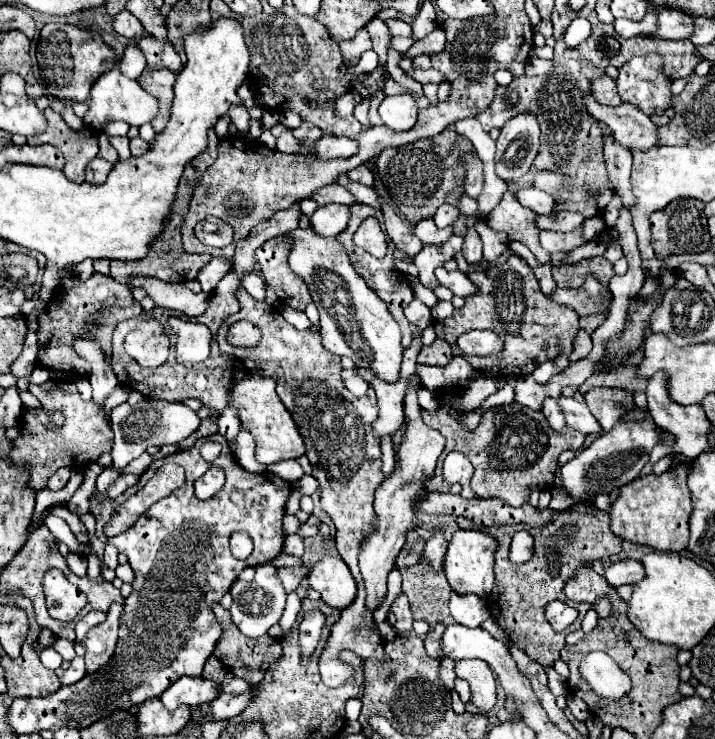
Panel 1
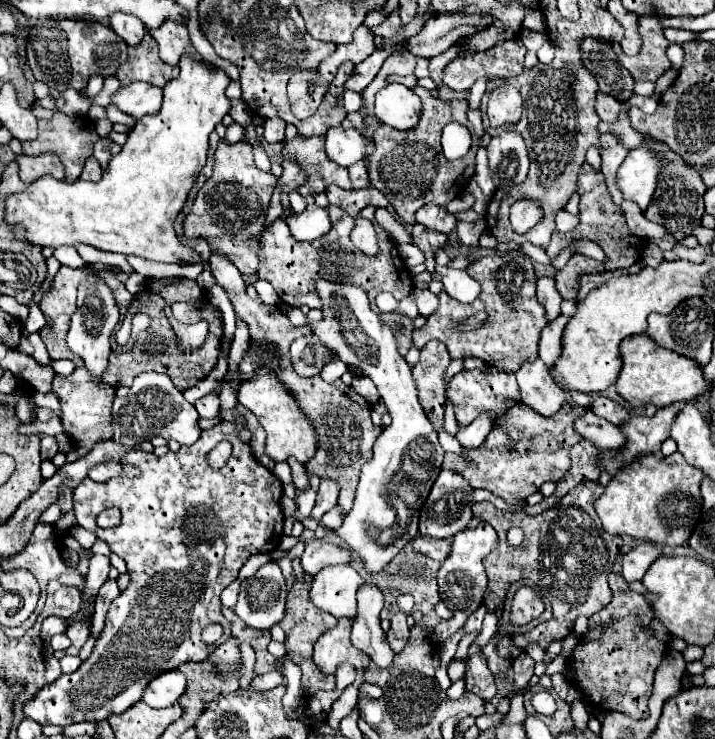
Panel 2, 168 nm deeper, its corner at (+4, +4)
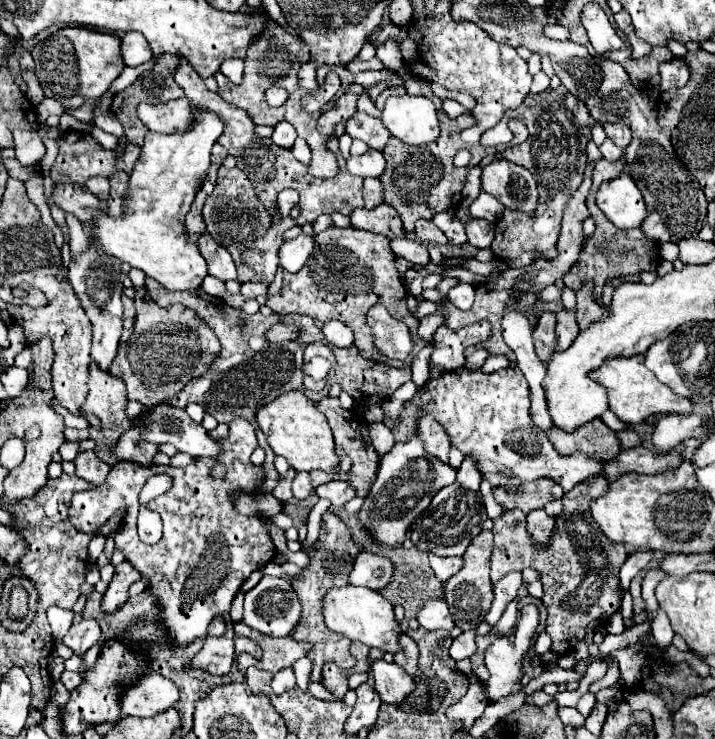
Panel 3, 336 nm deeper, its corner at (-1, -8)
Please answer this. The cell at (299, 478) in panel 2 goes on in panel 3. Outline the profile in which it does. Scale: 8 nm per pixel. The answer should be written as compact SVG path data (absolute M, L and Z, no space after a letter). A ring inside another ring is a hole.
M289 468L289 470L287 470L287 474L283 474L283 476L279 478L277 488L273 490L273 496L275 496L279 502L283 502L283 504L285 504L287 500L291 500L291 498L293 498L293 492L291 492L293 476L295 476L295 470L293 470L293 468Z

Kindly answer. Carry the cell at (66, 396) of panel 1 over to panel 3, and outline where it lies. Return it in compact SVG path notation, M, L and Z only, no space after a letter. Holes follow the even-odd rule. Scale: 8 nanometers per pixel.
M91 364L91 368L89 368L89 394L87 394L87 400L85 400L85 412L89 414L95 414L99 420L101 420L101 430L93 430L91 428L91 436L93 436L93 440L95 440L95 444L97 444L97 448L95 448L95 452L97 452L97 456L103 460L103 462L107 462L109 466L115 466L117 462L119 462L119 458L115 458L113 456L113 448L115 448L115 444L117 444L117 440L121 438L121 434L123 432L127 432L133 424L131 424L131 418L127 416L127 412L125 412L125 406L127 406L127 390L125 390L125 384L123 384L123 380L121 378L117 378L117 376L111 376L109 372L105 372L105 370L101 370L97 364Z

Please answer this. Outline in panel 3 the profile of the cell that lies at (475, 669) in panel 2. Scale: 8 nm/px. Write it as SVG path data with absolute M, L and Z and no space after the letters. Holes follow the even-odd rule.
M525 604L521 608L521 616L519 622L515 624L513 634L509 636L499 636L487 650L485 650L485 666L491 672L491 678L487 680L485 688L487 688L487 696L491 702L497 702L503 696L509 696L513 692L521 690L521 678L523 678L523 658L527 654L527 650L531 648L535 630L537 630L537 622L539 622L539 610L535 604Z

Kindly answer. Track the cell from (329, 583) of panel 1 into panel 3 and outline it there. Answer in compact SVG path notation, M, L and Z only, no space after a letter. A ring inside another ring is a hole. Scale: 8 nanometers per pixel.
M359 586L333 588L325 594L323 614L325 614L327 628L347 636L349 640L359 640L359 642L367 644L369 648L379 648L379 650L391 652L391 654L397 654L403 650L399 644L401 626L395 620L393 606L379 592L373 592L369 588L359 588Z

